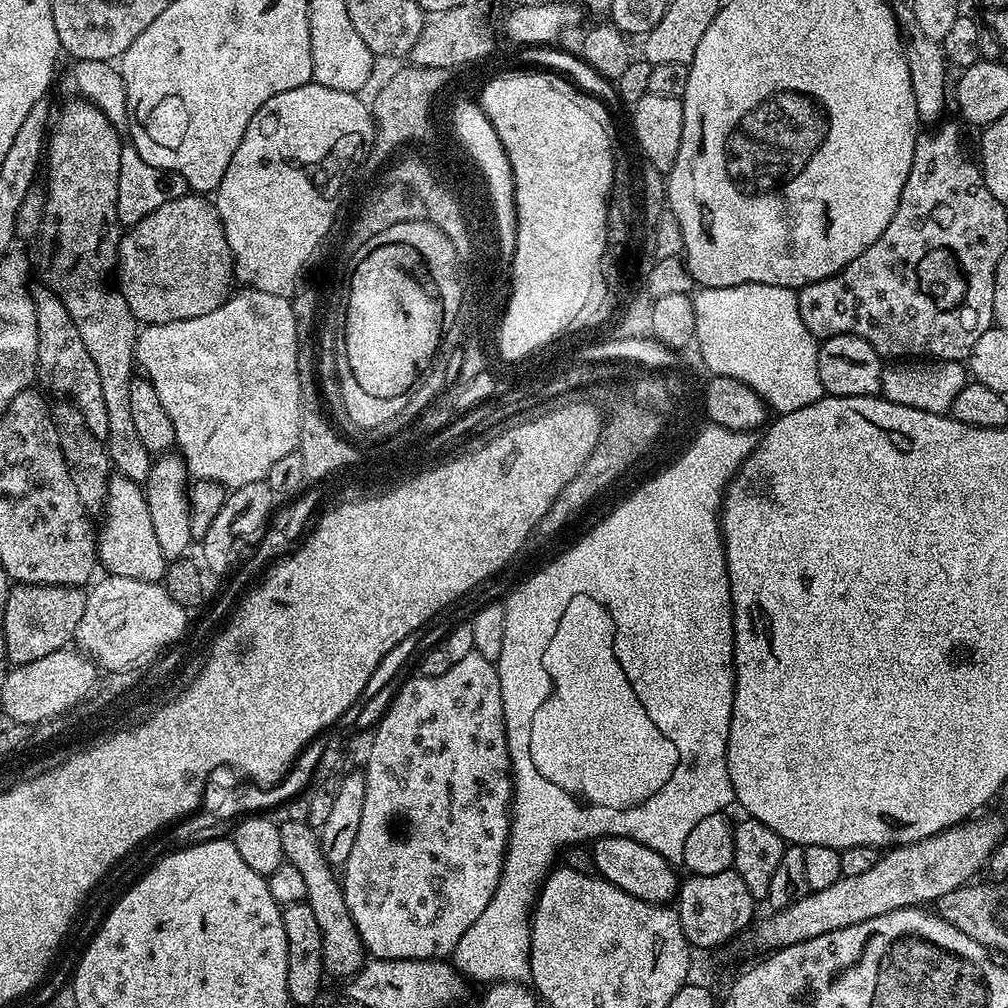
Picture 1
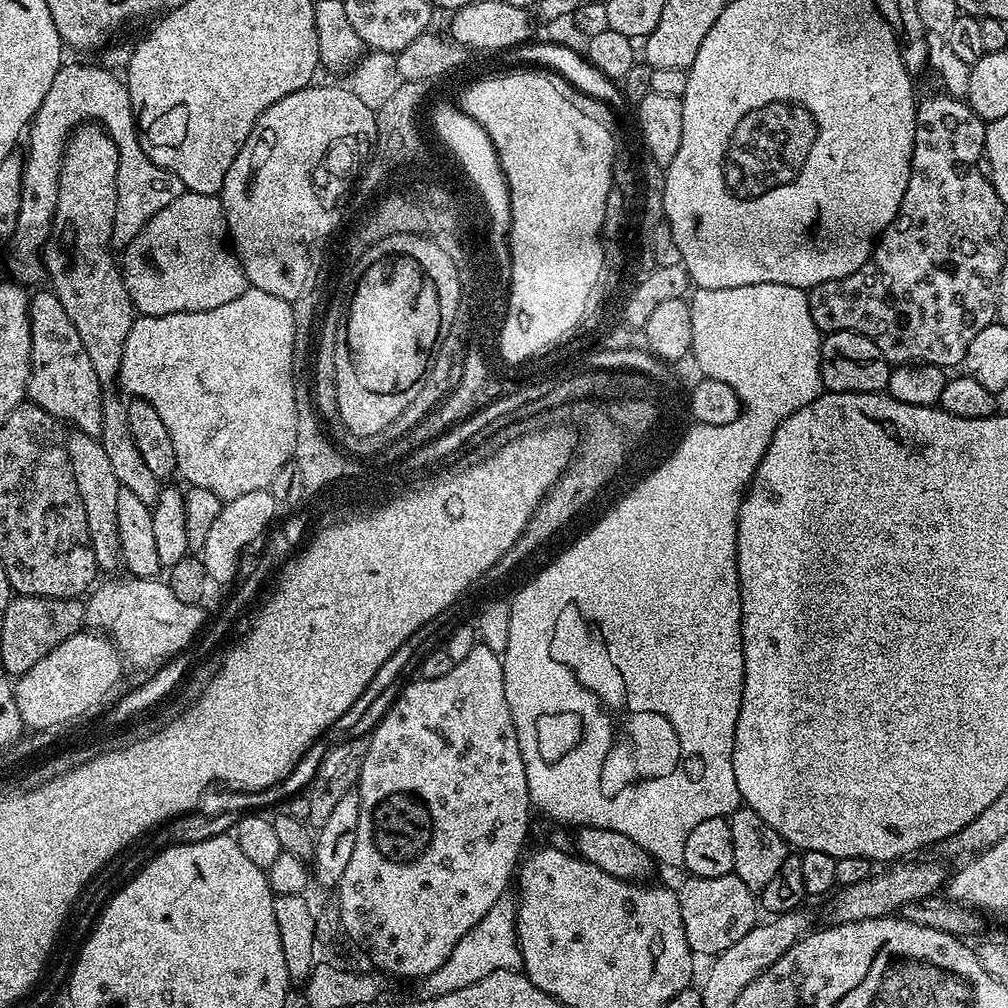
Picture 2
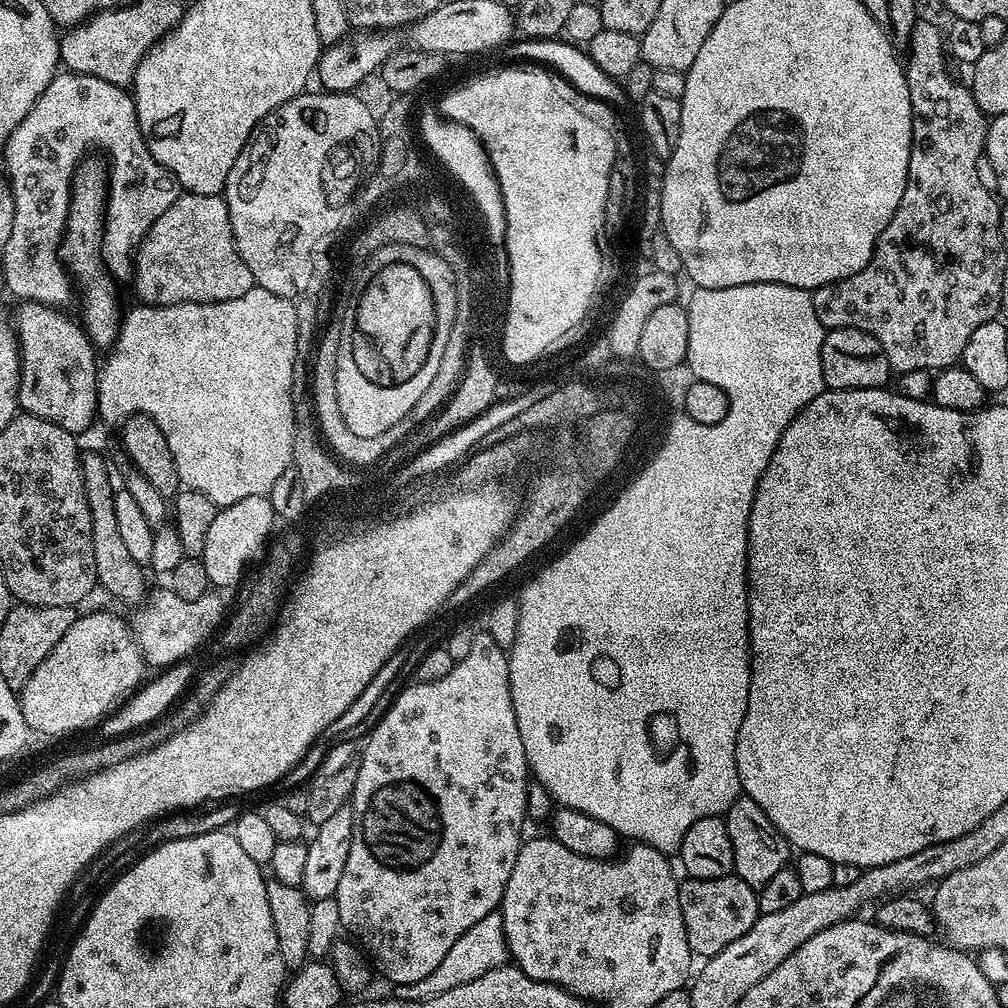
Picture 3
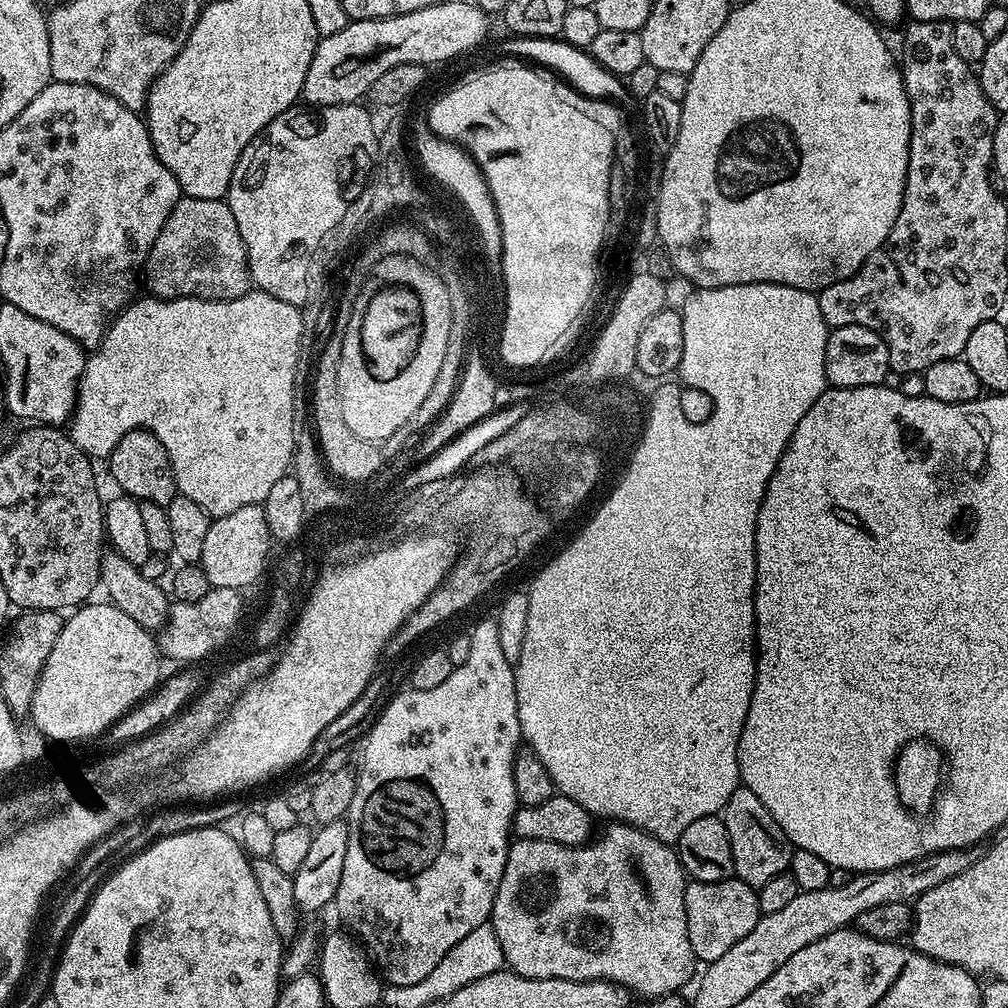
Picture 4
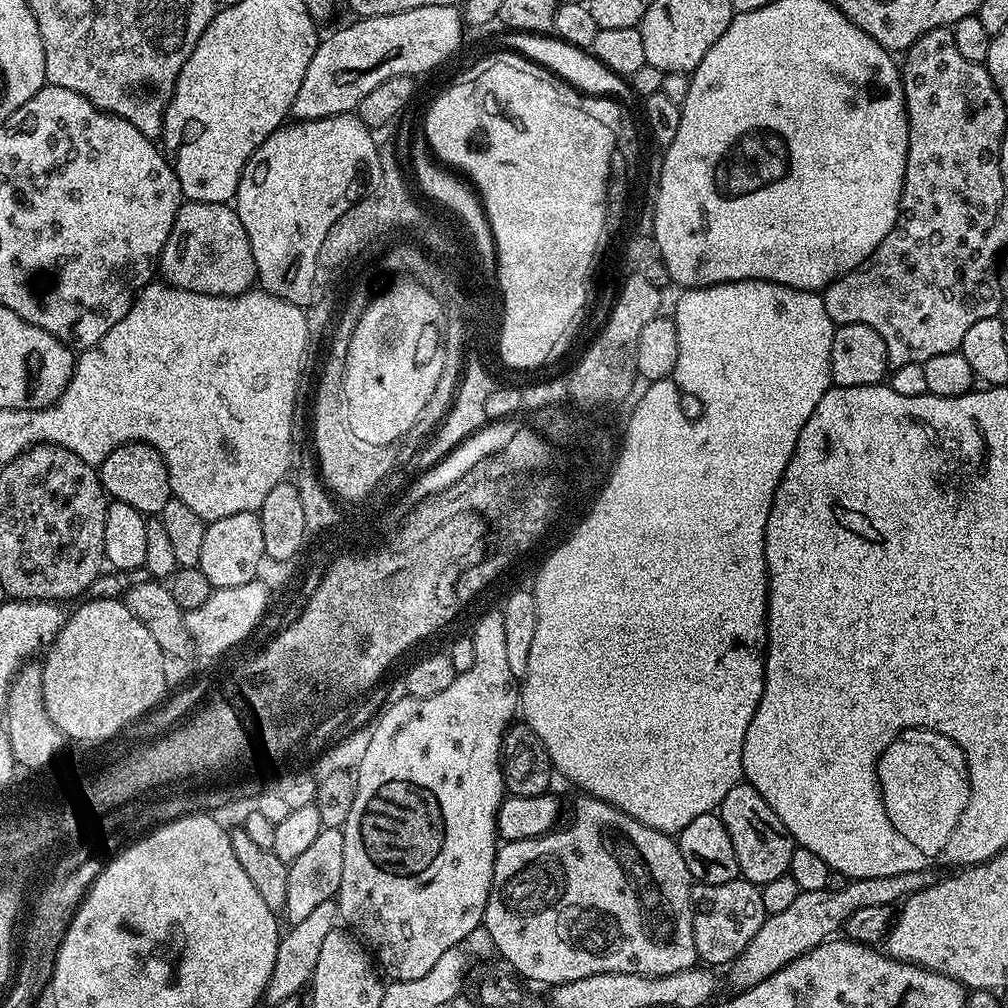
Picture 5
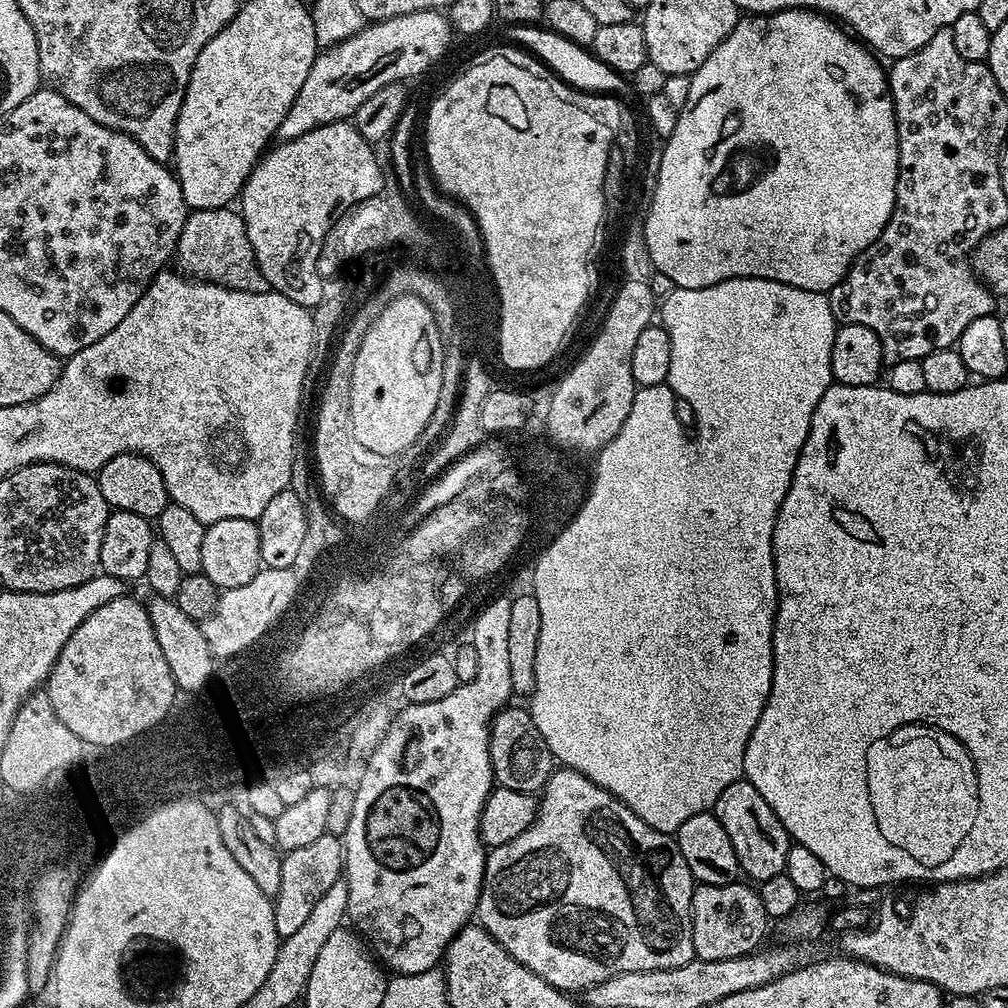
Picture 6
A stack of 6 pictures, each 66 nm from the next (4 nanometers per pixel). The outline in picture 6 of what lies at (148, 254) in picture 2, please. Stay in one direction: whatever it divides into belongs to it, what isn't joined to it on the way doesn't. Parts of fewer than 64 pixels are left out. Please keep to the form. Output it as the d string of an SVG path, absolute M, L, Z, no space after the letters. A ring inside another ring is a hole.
M231 207L189 211L176 243L174 260L180 263L179 271L194 280L204 280L208 284L243 292L269 291L266 278L250 246L244 218Z

